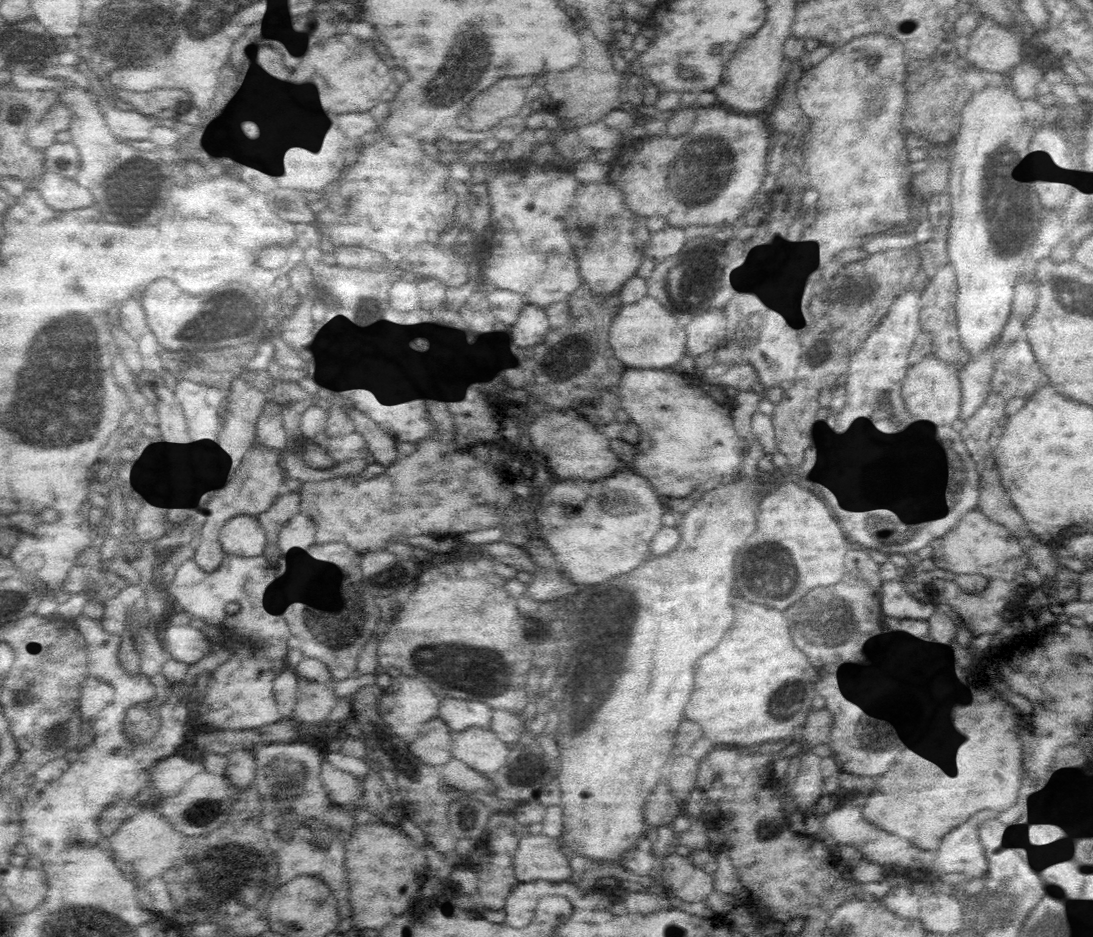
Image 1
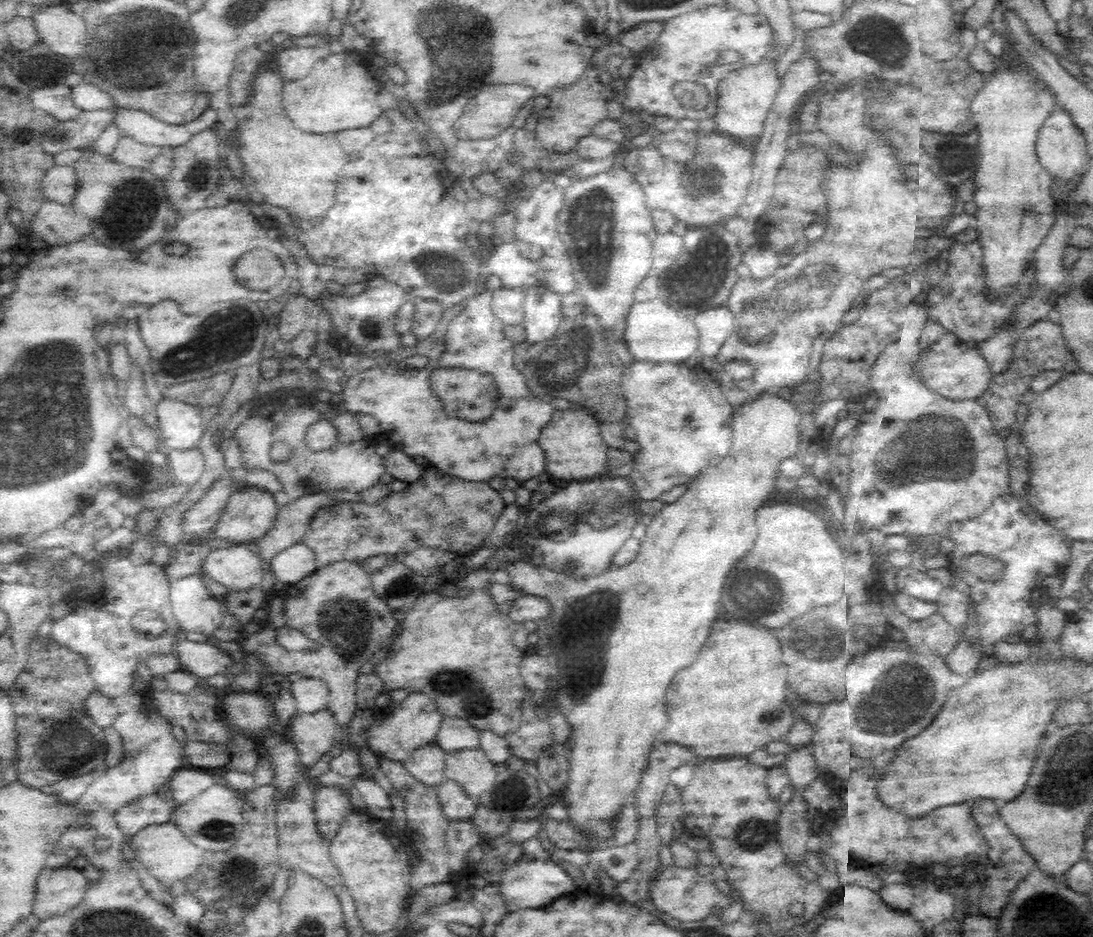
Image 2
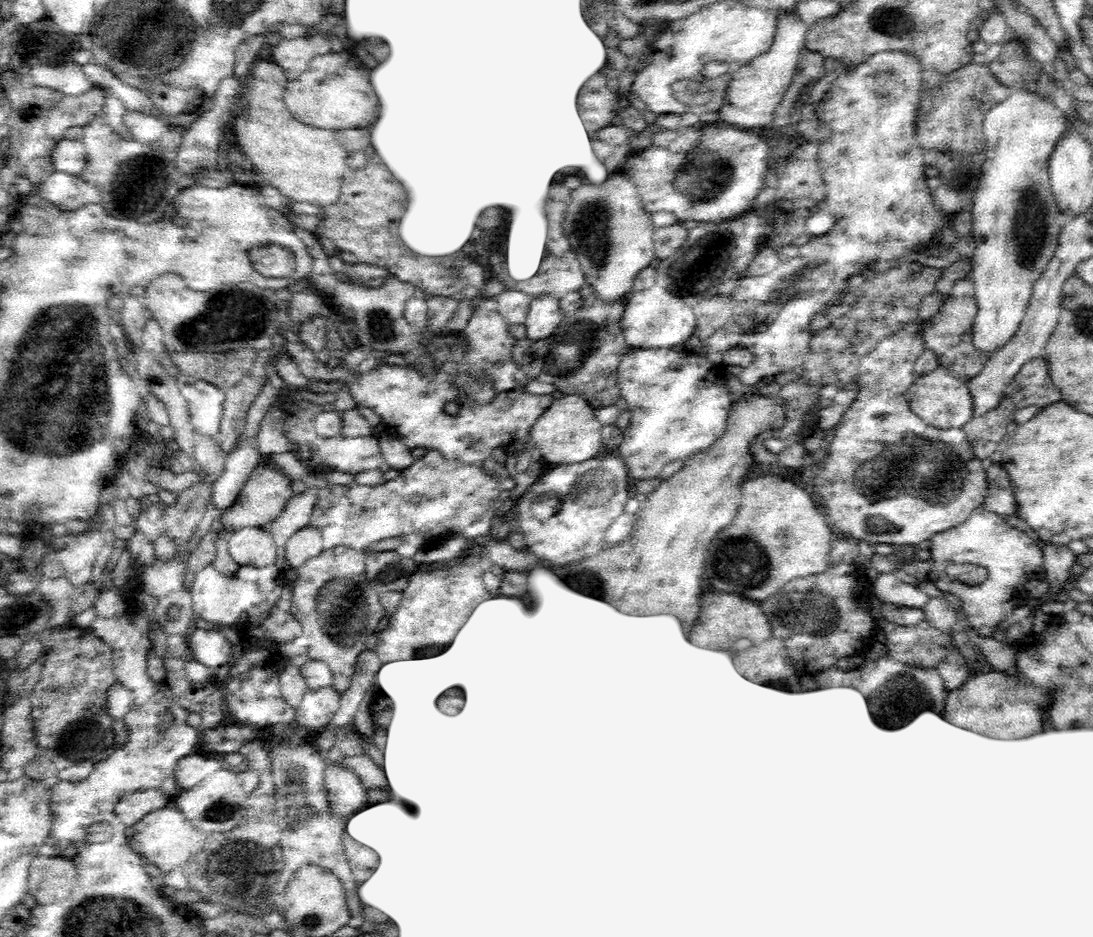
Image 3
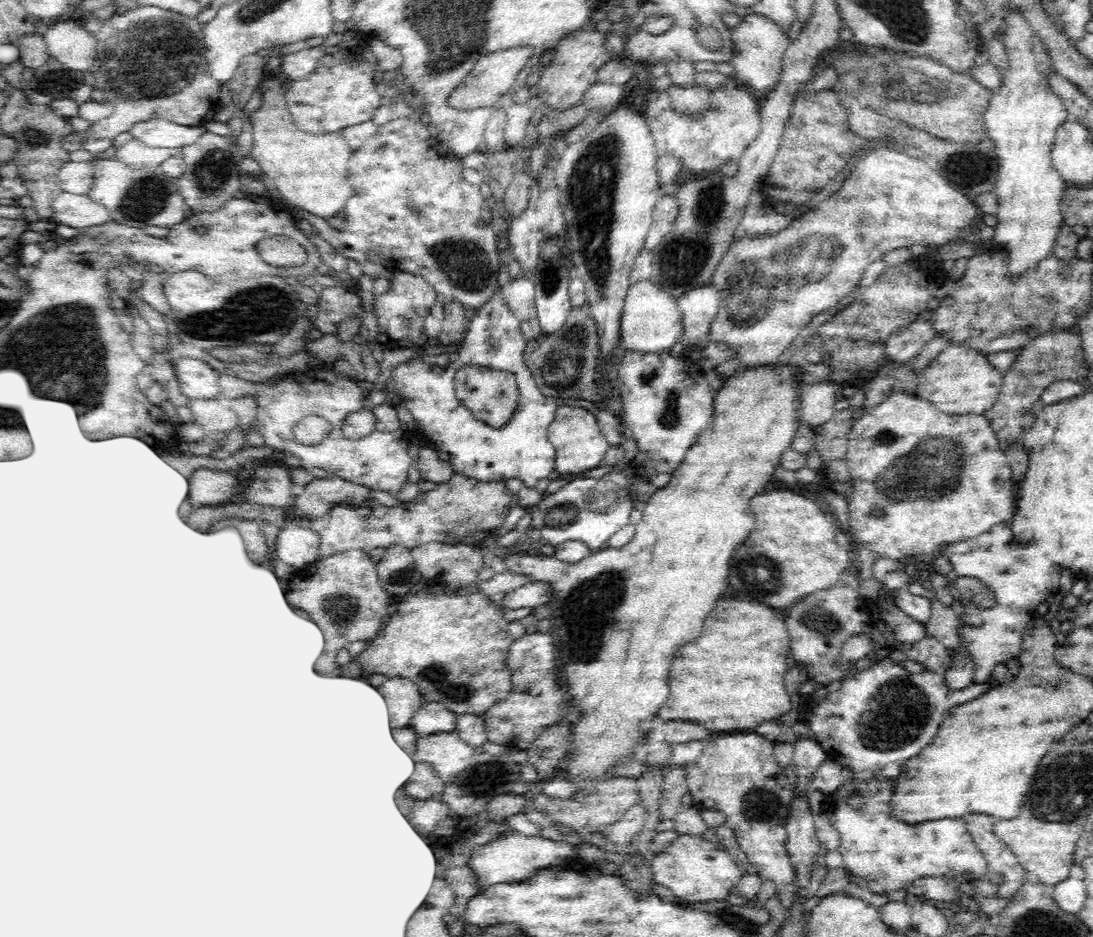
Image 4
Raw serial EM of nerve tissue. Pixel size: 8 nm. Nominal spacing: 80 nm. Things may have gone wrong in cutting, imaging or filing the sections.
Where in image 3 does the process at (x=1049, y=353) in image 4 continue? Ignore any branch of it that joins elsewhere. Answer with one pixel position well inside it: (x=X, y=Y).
(x=1031, y=387)

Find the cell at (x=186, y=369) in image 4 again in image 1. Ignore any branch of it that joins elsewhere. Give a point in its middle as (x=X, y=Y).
(x=201, y=404)

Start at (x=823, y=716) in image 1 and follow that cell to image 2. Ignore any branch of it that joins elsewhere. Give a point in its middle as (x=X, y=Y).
(x=801, y=766)

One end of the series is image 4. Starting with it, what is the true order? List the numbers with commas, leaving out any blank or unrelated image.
4, 2, 3, 1

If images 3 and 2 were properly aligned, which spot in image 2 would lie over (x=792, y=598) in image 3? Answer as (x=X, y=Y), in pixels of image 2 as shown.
(x=802, y=627)

